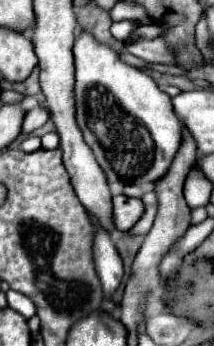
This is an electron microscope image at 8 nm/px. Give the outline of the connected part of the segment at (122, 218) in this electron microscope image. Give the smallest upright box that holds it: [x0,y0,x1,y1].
[113,195,145,233]

